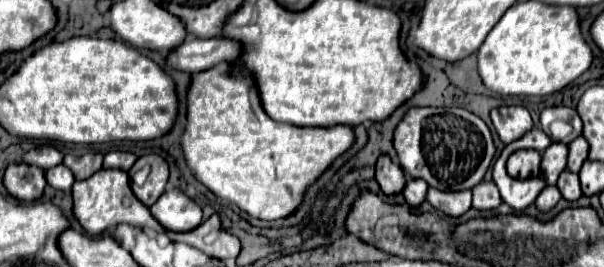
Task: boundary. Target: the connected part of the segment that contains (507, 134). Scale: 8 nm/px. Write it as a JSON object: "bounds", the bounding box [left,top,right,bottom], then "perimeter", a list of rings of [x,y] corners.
{"bounds":[490,105,532,143],"perimeter":[[[522,105],[492,109],[490,117],[492,117],[492,123],[494,123],[496,133],[502,139],[502,143],[516,141],[516,139],[520,139],[520,135],[524,135],[526,131],[532,129],[532,117],[530,117],[528,109]]]}

